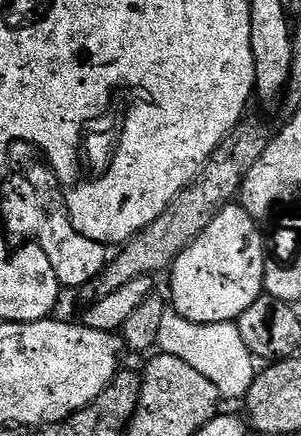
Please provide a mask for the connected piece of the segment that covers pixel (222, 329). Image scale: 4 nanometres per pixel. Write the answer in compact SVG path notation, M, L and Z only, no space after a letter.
M168 310L160 325L156 348L161 355L180 358L180 362L188 362L192 370L204 374L204 378L208 378L208 382L216 386L223 401L241 401L252 386L256 375L256 358L248 350L248 346L244 346L244 338L240 338L240 330L234 322L197 324L188 322L188 318L184 318L179 312Z

